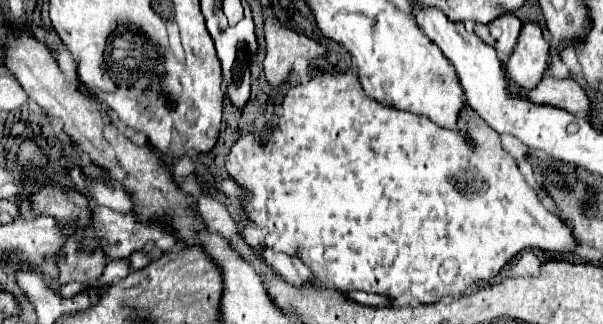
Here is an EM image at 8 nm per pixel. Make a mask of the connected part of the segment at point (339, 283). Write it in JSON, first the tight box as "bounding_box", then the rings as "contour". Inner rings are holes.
{"bounding_box":[227,72,579,302],"contour":[[[321,72],[321,74],[313,76],[307,84],[297,84],[297,86],[289,88],[279,110],[273,116],[273,122],[271,122],[273,132],[271,132],[267,144],[261,144],[259,136],[253,136],[253,134],[241,136],[233,144],[233,152],[227,156],[227,170],[241,186],[245,186],[253,194],[253,200],[251,202],[243,200],[243,206],[245,206],[245,212],[249,214],[249,218],[259,228],[265,230],[265,246],[275,252],[285,252],[285,254],[297,256],[317,276],[317,280],[321,284],[333,286],[333,288],[339,288],[345,292],[363,290],[363,292],[371,292],[371,294],[387,294],[393,298],[411,294],[419,302],[433,302],[433,300],[441,300],[443,296],[449,296],[454,285],[457,288],[457,294],[461,294],[465,290],[467,280],[481,282],[481,280],[489,280],[489,278],[497,276],[499,270],[505,266],[505,262],[509,262],[517,252],[521,252],[525,248],[541,248],[547,252],[575,252],[575,248],[579,244],[573,236],[571,226],[561,222],[557,214],[549,212],[543,206],[543,202],[539,200],[537,192],[527,186],[523,174],[517,168],[517,162],[501,148],[499,134],[495,130],[491,130],[485,124],[485,120],[481,120],[473,110],[467,108],[465,112],[467,112],[467,116],[465,116],[467,122],[465,122],[465,136],[463,136],[461,132],[445,130],[445,128],[433,124],[429,118],[425,118],[421,114],[387,108],[387,106],[379,104],[377,100],[365,96],[357,74]],[[467,136],[473,138],[475,148],[467,146],[467,142],[465,142]],[[445,260],[457,262],[459,271],[455,276],[455,281],[444,281],[440,276],[441,264]]]}

